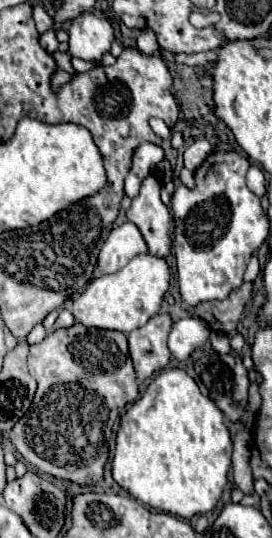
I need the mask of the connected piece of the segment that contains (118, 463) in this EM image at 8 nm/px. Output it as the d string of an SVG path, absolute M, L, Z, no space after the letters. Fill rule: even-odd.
M167 368L121 416L111 474L137 502L179 518L191 518L211 512L219 502L231 466L231 450L223 412L199 392L185 370Z

